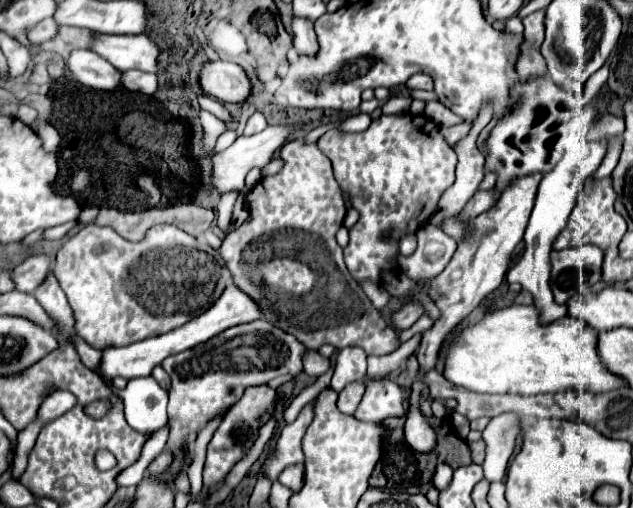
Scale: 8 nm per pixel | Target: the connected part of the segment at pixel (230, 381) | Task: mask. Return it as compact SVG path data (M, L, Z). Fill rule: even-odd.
M254 320L250 324L228 328L218 336L210 338L208 342L194 346L192 350L184 350L180 354L164 358L160 366L172 378L170 404L168 404L170 438L168 438L168 450L150 462L148 472L152 474L164 472L172 462L172 452L178 452L182 444L194 442L198 428L206 420L218 416L234 402L238 402L248 386L266 384L268 380L284 374L298 376L304 370L306 352L308 348L300 340L292 338L292 334L284 334L284 330L272 326L266 320Z

